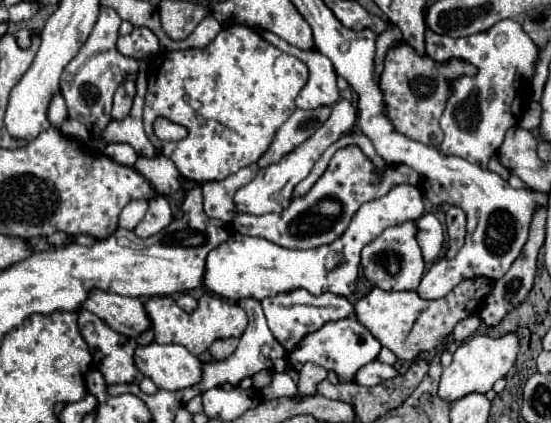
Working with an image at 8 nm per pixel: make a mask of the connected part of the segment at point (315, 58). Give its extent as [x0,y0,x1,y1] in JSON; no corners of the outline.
[262,31,340,109]

